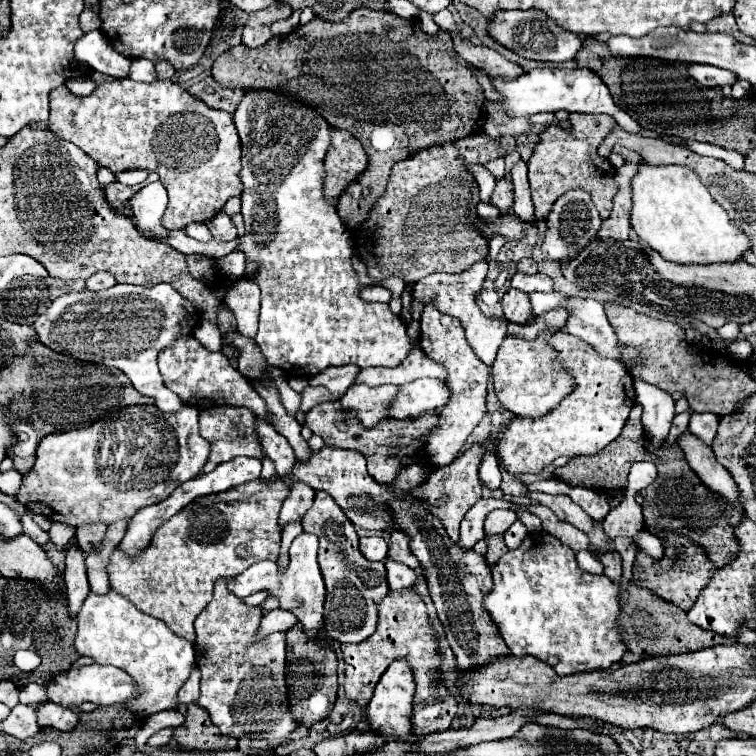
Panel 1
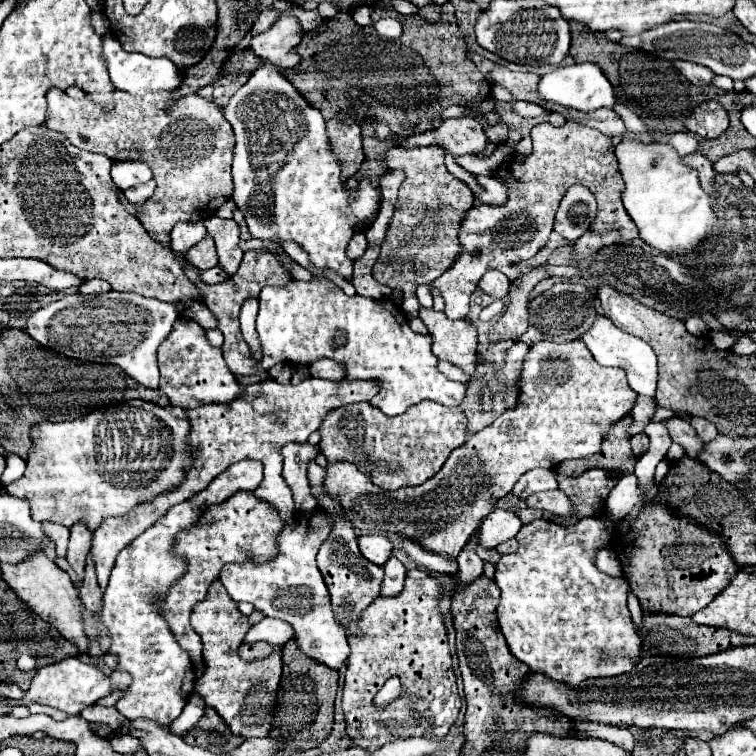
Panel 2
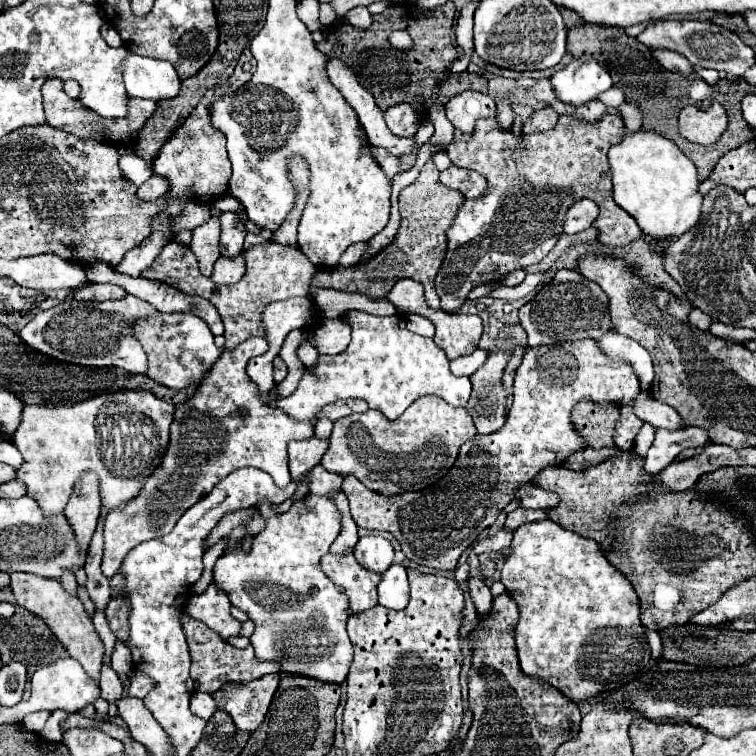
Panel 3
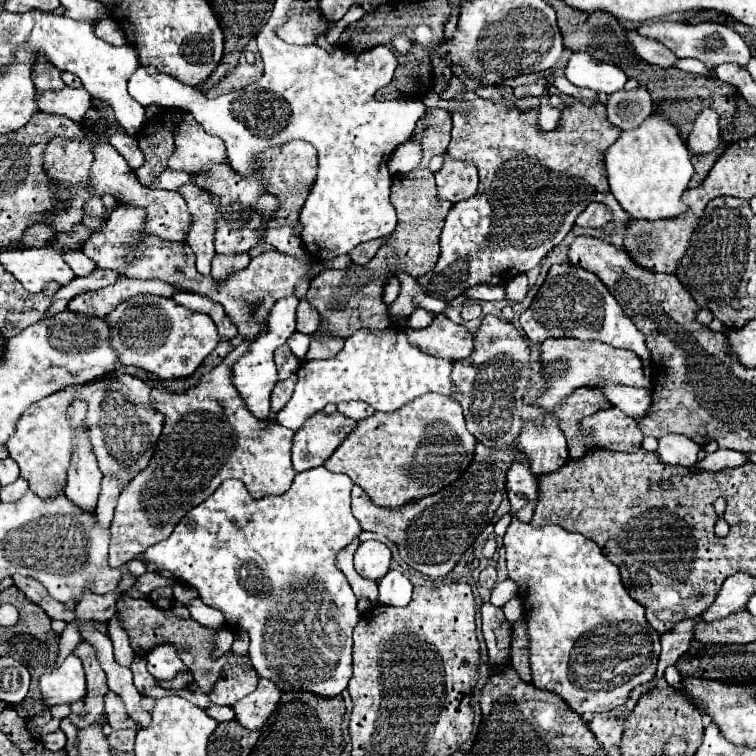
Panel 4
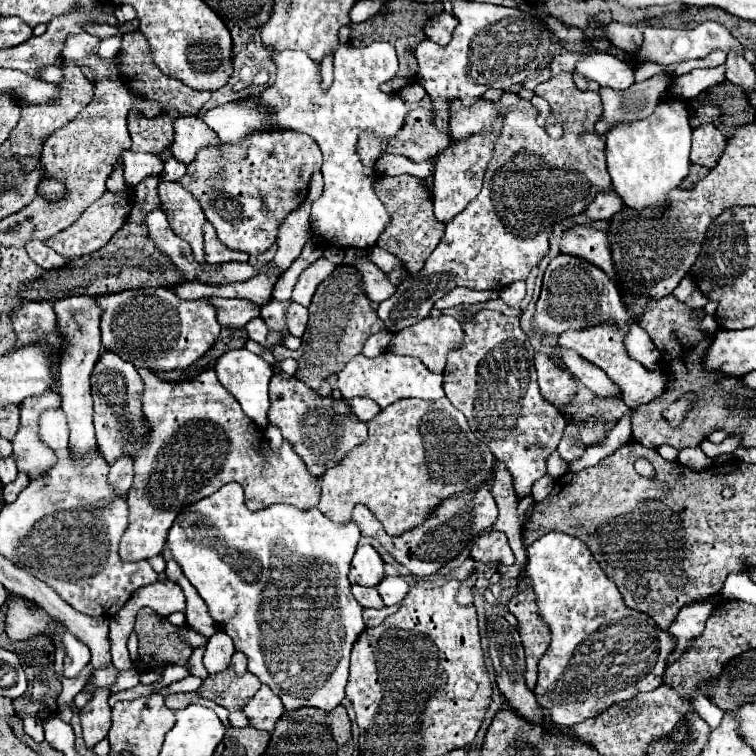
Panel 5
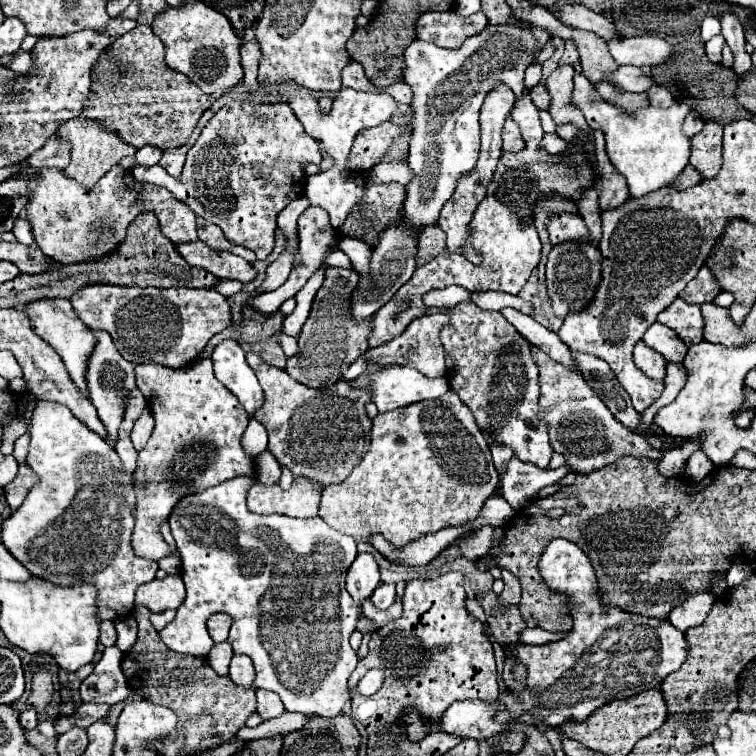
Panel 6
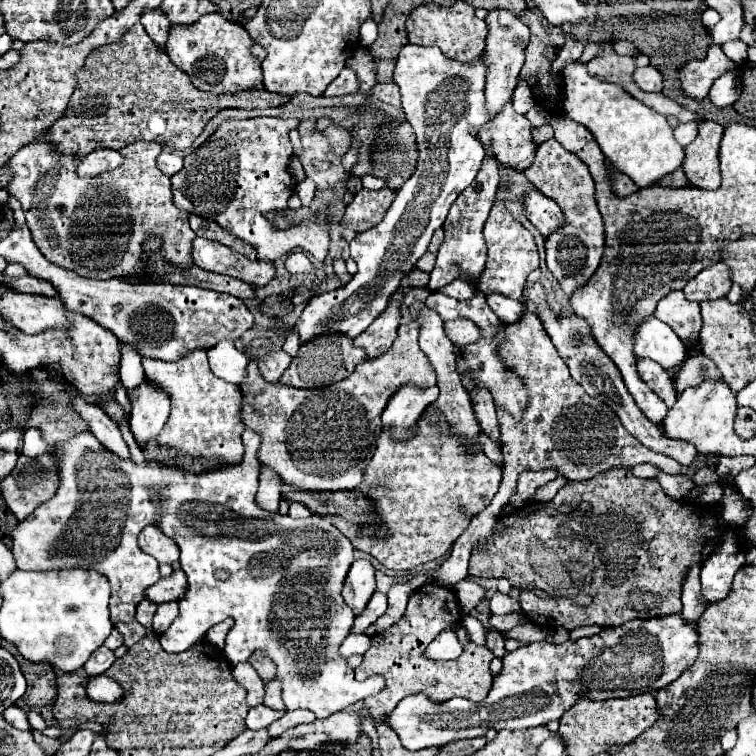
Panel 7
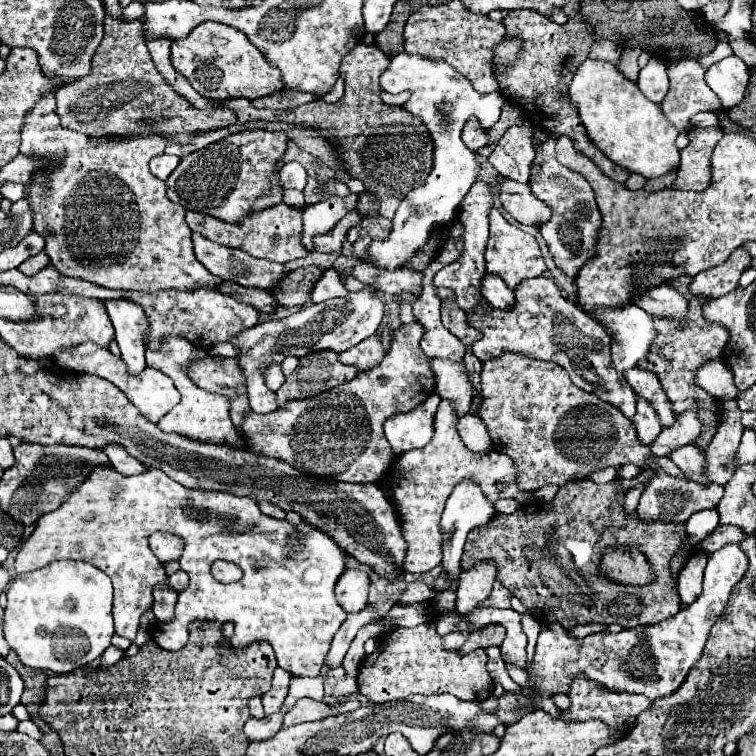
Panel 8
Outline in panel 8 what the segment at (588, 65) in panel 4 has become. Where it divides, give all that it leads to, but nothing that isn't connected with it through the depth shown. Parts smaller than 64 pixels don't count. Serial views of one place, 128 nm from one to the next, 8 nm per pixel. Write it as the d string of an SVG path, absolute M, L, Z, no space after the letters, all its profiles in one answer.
M650 56L648 64L644 68L640 68L636 82L638 82L642 94L646 94L652 102L660 104L660 100L668 92L668 76L666 76L664 62L658 60L656 56Z

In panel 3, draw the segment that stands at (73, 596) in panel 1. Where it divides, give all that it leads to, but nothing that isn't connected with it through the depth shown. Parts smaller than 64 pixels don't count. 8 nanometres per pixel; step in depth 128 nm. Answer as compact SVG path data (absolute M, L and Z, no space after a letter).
M86 472L76 482L64 512L66 518L70 520L70 526L74 528L76 540L80 542L82 550L86 550L100 516L100 490L98 476L94 472Z

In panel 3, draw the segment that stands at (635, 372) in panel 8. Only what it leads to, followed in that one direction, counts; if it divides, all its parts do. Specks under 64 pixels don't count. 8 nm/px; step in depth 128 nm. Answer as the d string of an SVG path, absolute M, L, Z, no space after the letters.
M558 270L554 278L520 308L520 324L528 334L528 346L604 336L612 330L608 302L610 300L602 288L596 282L586 280L578 270Z

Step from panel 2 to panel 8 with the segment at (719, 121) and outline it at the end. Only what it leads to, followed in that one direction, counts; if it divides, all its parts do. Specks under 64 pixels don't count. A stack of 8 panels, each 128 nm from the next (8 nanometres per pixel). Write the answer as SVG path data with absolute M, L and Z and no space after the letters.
M690 128L690 144L680 152L682 160L678 166L678 178L672 188L676 190L704 190L710 186L710 156L716 142L724 136L722 128Z

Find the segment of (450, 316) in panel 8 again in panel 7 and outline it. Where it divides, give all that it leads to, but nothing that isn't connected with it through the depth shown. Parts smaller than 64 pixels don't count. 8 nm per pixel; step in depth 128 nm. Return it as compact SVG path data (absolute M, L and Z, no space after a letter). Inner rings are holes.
M468 318L446 320L444 330L446 330L448 338L460 348L464 348L464 346L468 346L468 344L472 344L472 342L476 342L480 338L480 328ZM478 388L476 392L472 392L472 406L474 406L474 416L480 424L480 428L486 432L486 436L490 436L496 444L500 444L500 436L498 436L498 422L496 422L496 408L494 408L494 400L492 394L484 388Z

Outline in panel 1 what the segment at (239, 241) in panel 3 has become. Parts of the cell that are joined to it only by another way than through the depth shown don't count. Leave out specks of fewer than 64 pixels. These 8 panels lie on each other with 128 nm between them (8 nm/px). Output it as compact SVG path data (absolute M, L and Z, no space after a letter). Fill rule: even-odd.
M218 212L218 216L214 216L212 220L206 222L206 226L208 226L210 234L214 236L214 240L218 240L218 242L228 242L238 236L234 222L224 212ZM236 251L218 261L221 274L228 280L236 280L244 276L246 258L242 252Z

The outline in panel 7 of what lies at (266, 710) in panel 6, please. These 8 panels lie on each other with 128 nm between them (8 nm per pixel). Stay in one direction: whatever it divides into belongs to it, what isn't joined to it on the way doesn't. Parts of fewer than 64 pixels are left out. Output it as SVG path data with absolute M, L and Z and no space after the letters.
M272 680L270 684L266 684L264 706L272 708L272 710L286 710L284 702L282 702L282 682L280 680Z

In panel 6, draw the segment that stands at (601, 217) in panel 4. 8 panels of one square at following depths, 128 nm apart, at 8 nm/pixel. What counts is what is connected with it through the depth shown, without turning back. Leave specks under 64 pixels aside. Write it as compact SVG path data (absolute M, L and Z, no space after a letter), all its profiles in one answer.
M596 130L594 140L596 140L596 170L598 170L598 176L600 176L600 182L598 182L600 208L602 210L616 208L630 198L628 184L626 184L624 176L620 172L616 172L616 168L610 164L608 156L606 156L604 134Z

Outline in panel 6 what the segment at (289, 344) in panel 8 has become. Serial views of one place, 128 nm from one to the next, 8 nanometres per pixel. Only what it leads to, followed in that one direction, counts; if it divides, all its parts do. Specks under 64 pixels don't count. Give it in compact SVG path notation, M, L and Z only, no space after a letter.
M488 24L488 26L484 28L482 34L474 36L474 38L470 38L470 40L466 40L466 44L464 44L462 48L458 48L458 50L444 50L444 48L434 46L432 43L418 39L414 40L408 48L406 48L404 52L404 78L402 78L402 80L412 88L412 94L414 94L414 96L412 96L412 104L410 104L414 116L412 116L412 138L410 138L410 154L408 154L408 166L410 166L410 170L414 172L414 178L406 184L406 200L404 200L404 214L402 214L402 220L400 220L398 224L386 228L386 232L380 234L378 244L372 246L370 270L368 270L368 274L360 274L358 286L356 286L356 290L352 292L352 302L350 302L350 306L384 306L384 304L386 304L386 302L388 302L388 300L398 292L398 288L400 288L406 280L410 280L412 272L416 270L418 228L422 228L422 226L436 226L436 224L438 224L440 210L442 210L442 206L450 200L450 196L454 194L458 180L460 180L464 174L468 174L468 172L476 166L478 152L480 152L480 124L478 124L478 112L480 112L480 106L482 106L482 100L484 100L486 92L490 92L490 88L494 88L494 84L508 84L508 86L516 92L516 98L524 96L524 94L528 92L528 88L524 86L524 70L532 64L532 60L534 60L538 54L540 54L540 48L536 46L536 40L534 40L530 28L514 28L514 26L510 26L510 24L504 24L504 26L490 26L490 24Z

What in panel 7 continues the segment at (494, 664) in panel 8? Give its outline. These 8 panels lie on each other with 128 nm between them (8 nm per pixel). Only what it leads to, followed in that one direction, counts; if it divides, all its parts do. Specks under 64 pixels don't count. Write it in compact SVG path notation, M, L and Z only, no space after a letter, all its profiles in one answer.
M463 615L462 625L468 630L470 640L480 646L485 646L485 628L482 623L475 617Z

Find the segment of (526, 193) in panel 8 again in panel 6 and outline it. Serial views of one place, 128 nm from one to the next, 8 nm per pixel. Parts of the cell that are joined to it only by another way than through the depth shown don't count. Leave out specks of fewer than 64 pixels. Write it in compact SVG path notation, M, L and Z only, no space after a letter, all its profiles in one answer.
M556 212L548 220L548 236L552 244L560 244L562 240L586 240L586 226L578 214Z

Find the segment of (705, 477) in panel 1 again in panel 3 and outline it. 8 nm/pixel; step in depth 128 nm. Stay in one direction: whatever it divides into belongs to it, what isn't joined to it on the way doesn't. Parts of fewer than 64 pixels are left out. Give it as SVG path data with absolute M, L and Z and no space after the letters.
M642 390L630 406L632 406L632 412L642 422L652 424L654 428L670 428L670 430L682 428L682 420L678 416L678 412L674 408L670 408L668 404L658 402L650 392Z

